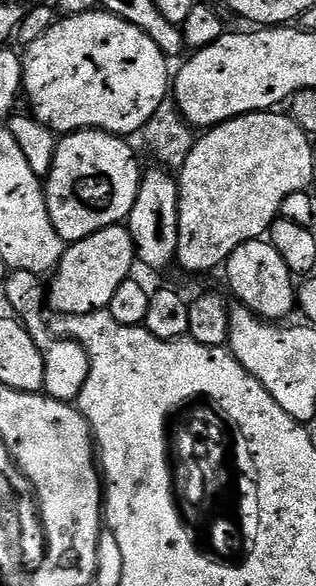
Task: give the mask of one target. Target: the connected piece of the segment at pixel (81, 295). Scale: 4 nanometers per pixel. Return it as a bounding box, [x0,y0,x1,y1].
[46,225,137,315]

